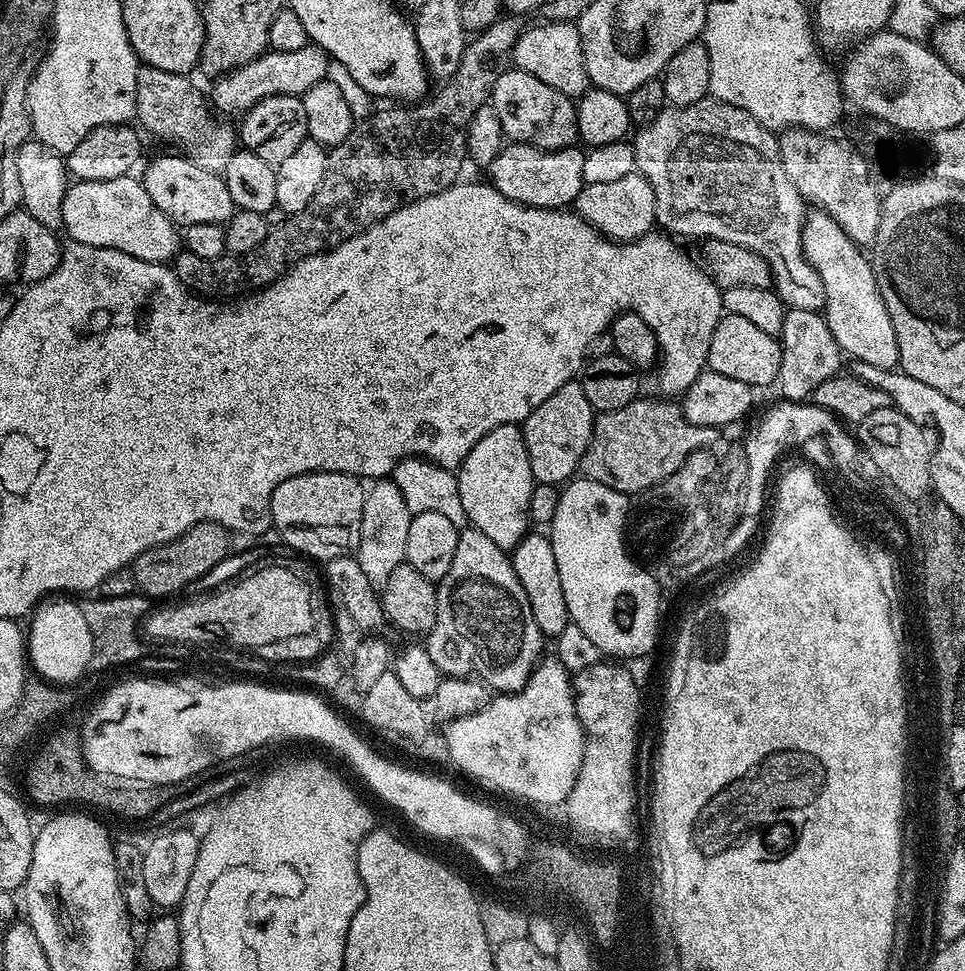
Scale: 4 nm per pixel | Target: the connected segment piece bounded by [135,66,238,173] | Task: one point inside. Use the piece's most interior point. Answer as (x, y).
(168, 106)

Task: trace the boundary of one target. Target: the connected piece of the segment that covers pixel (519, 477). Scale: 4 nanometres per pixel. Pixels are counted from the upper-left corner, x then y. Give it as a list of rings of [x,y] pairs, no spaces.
[[[507,424],[490,430],[490,434],[478,441],[470,454],[466,454],[455,477],[465,521],[482,530],[494,546],[505,550],[518,547],[520,540],[530,532],[528,507],[534,487],[523,427]]]

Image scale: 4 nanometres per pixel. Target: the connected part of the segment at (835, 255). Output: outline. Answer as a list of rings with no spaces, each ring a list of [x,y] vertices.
[[[812,210],[804,218],[802,246],[808,264],[814,266],[818,278],[822,278],[822,290],[824,291],[822,315],[828,321],[830,334],[834,334],[841,353],[845,357],[852,356],[853,361],[870,362],[870,366],[896,368],[900,363],[900,354],[898,338],[894,336],[894,322],[890,322],[886,302],[878,290],[876,271],[872,268],[872,261],[865,253],[864,256],[860,253],[863,252],[861,245],[854,243],[846,234],[846,230],[842,230],[842,226],[838,226],[838,222],[834,222],[834,218],[830,218],[830,214]]]

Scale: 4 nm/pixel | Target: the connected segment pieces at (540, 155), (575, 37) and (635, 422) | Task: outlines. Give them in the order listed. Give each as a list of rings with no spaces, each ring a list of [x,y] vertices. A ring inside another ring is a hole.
[[[508,142],[490,165],[490,183],[506,198],[531,208],[562,208],[575,205],[578,194],[584,189],[582,162],[584,152],[579,147],[559,148],[548,152],[529,144]]]
[[[571,20],[536,22],[533,28],[532,25],[525,27],[512,51],[511,63],[526,74],[534,74],[546,86],[554,86],[561,94],[579,98],[588,93],[590,81],[582,58],[582,38],[579,27]]]
[[[668,398],[644,399],[634,399],[626,406],[622,406],[622,410],[610,410],[597,415],[590,438],[590,446],[586,446],[586,454],[579,466],[579,471],[587,479],[602,482],[602,486],[610,486],[616,492],[624,491],[629,494],[636,494],[636,492],[646,491],[647,488],[652,490],[678,471],[686,462],[689,454],[714,445],[712,443],[718,436],[717,429],[691,424],[684,417],[684,409],[679,403]]]

